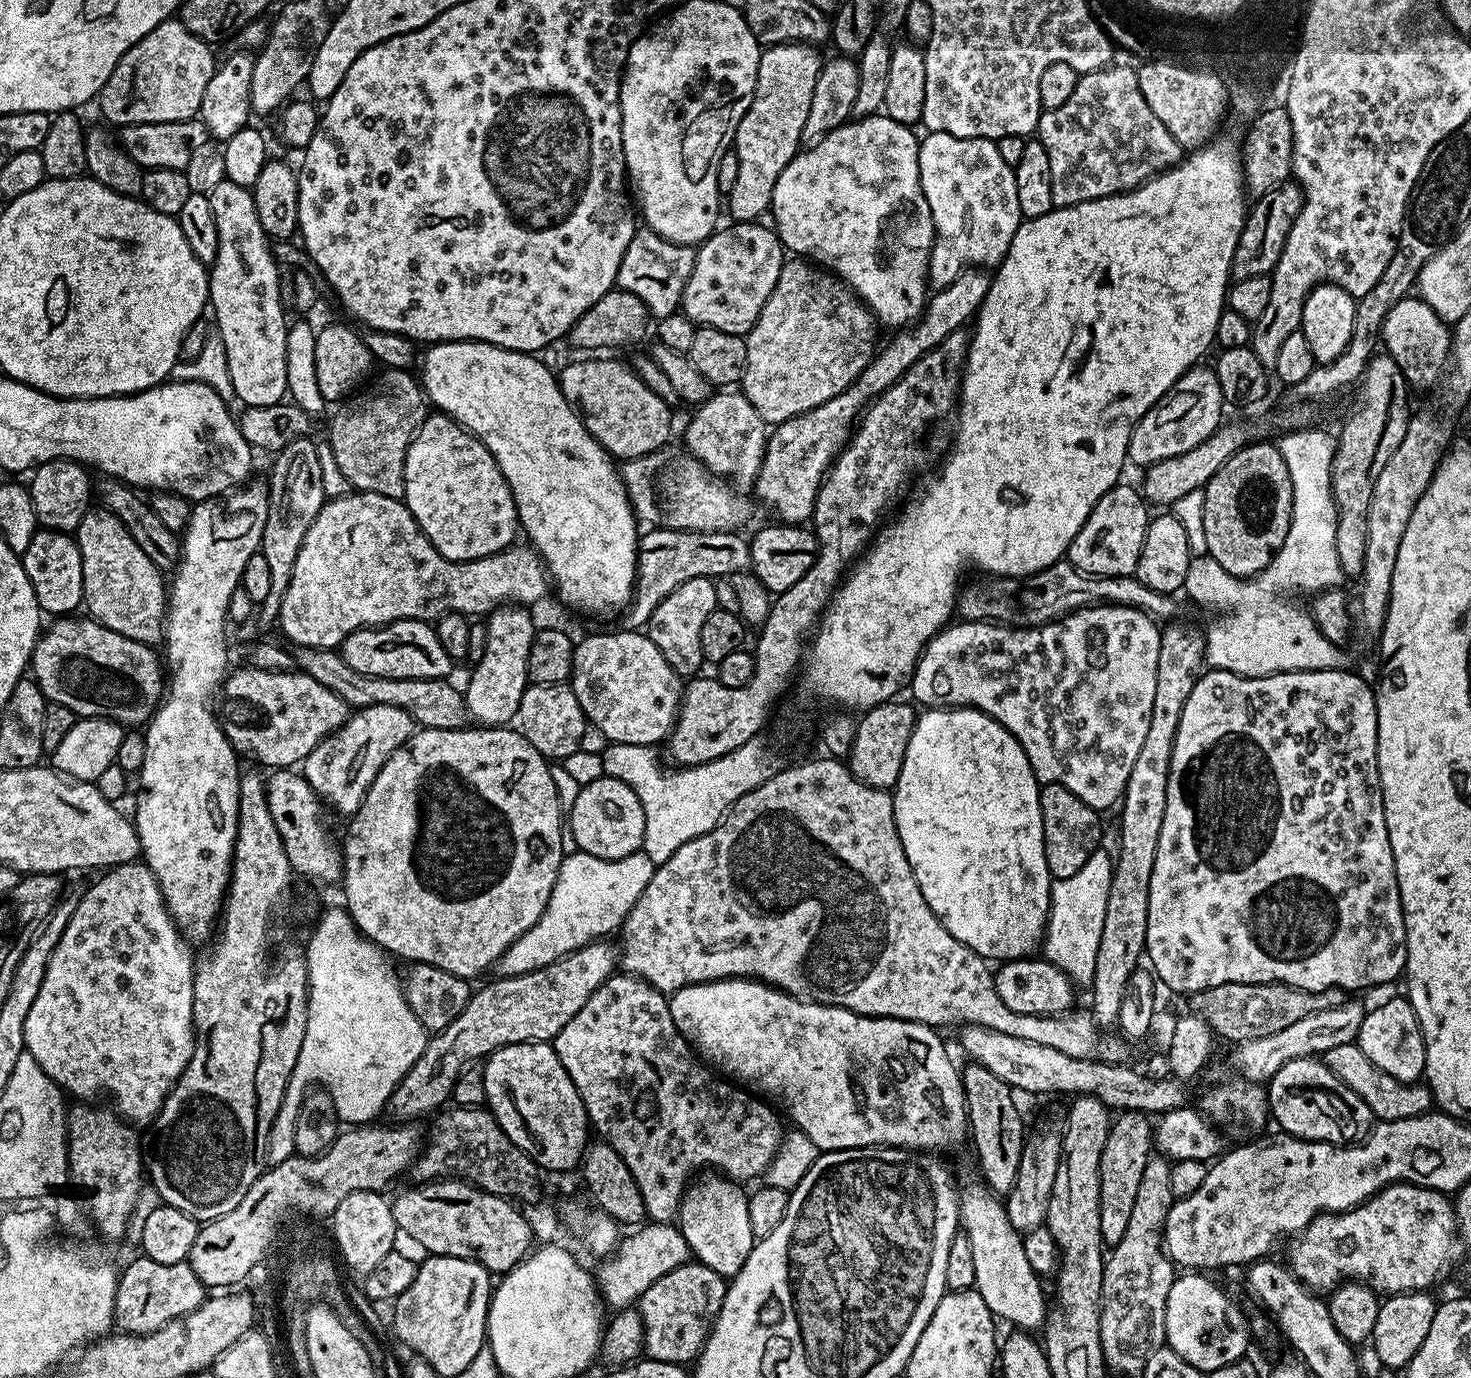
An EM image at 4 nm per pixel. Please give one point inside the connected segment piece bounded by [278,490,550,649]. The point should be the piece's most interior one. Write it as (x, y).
(365, 562)

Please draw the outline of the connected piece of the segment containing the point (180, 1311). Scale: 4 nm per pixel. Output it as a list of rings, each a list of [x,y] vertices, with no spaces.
[[[143,1255],[136,1262],[130,1263],[124,1272],[119,1273],[112,1319],[121,1333],[145,1336],[166,1326],[166,1322],[190,1314],[205,1299],[204,1284],[188,1263],[154,1262],[149,1256]]]

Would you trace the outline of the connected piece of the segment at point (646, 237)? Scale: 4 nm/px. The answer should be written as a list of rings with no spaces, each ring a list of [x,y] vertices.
[[[637,227],[634,238],[630,238],[630,246],[626,246],[626,254],[622,254],[622,266],[618,266],[615,287],[642,299],[651,317],[668,317],[679,311],[681,296],[690,278],[690,270],[694,270],[695,257],[695,247],[672,244],[653,228]]]

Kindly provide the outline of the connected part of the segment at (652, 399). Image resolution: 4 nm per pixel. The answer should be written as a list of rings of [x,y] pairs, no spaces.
[[[576,360],[564,369],[559,369],[558,379],[562,394],[579,412],[586,430],[590,430],[593,438],[617,461],[623,462],[645,456],[669,443],[673,409],[665,400],[658,398],[658,394],[654,394],[650,386],[646,386],[629,365],[627,368],[620,360]]]

